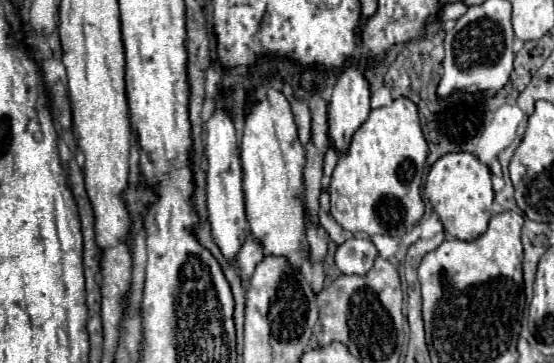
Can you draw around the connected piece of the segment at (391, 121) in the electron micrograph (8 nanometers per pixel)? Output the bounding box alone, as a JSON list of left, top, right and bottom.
[331,98,427,234]

